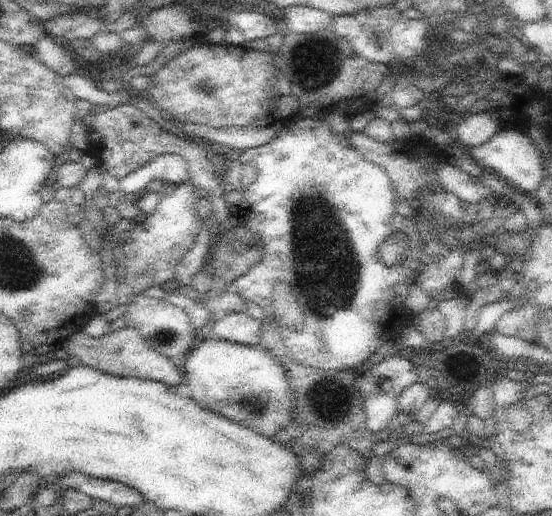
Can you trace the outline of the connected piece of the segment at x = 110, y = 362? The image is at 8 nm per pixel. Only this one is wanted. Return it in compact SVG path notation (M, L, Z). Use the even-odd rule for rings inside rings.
M126 323L126 327L116 331L108 331L100 338L93 338L85 330L77 331L68 337L62 345L68 355L77 357L81 364L94 367L109 375L139 378L145 380L157 380L167 385L176 387L184 382L184 373L179 361L174 361L155 351L137 331L131 327L131 323Z

